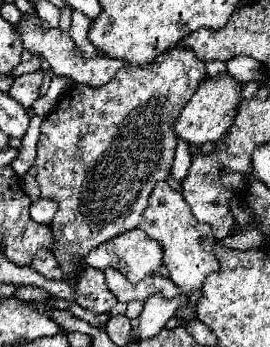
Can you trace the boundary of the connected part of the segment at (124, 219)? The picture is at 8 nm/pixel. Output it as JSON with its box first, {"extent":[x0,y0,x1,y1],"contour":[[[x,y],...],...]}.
{"extent":[34,47,206,279],"contour":[[[174,47],[146,67],[122,67],[118,75],[102,87],[72,85],[58,107],[44,119],[38,155],[34,159],[34,165],[38,167],[36,181],[40,185],[40,195],[54,199],[60,207],[52,219],[52,233],[56,239],[54,255],[58,263],[62,263],[62,271],[68,273],[68,279],[76,279],[78,271],[82,271],[74,259],[88,255],[94,247],[140,225],[152,189],[170,173],[176,151],[174,123],[206,77],[204,63],[198,61],[190,49]]]}

